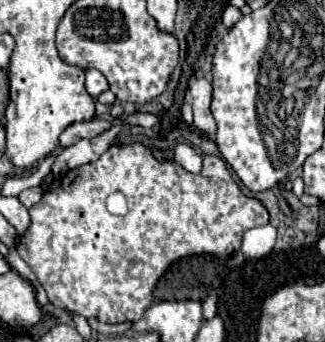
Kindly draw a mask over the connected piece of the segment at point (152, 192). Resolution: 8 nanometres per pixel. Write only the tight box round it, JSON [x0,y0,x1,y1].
[17,144,269,324]

